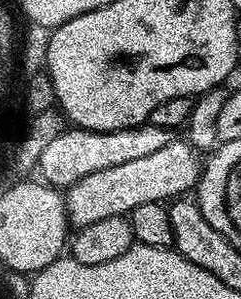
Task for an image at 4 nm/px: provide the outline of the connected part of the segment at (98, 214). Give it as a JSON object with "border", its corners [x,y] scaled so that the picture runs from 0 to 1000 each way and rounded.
{"border":[[[714,468],[622,522],[548,535],[523,548],[485,548],[485,562],[436,562],[423,575],[386,575],[320,615],[274,625],[278,739],[299,759],[340,763],[402,749],[419,736],[506,729],[539,719],[552,696],[581,682],[689,679],[739,666],[772,635],[813,632],[834,579],[834,515],[772,468]]]}

